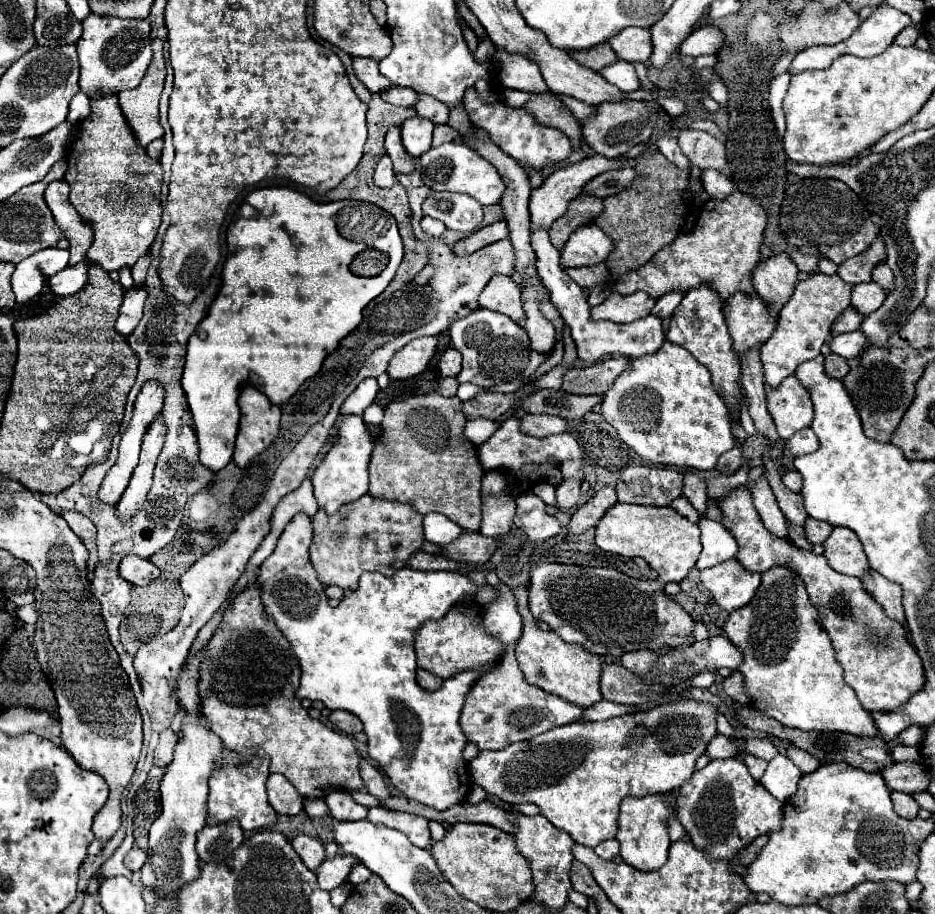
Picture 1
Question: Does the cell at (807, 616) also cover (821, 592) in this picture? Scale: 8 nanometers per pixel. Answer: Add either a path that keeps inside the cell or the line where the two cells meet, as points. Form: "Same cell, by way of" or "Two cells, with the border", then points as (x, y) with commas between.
Two cells, with the border (774, 566), (781, 565), (792, 568), (803, 579), (811, 604), (820, 612), (820, 625), (829, 635), (835, 656), (839, 661)

